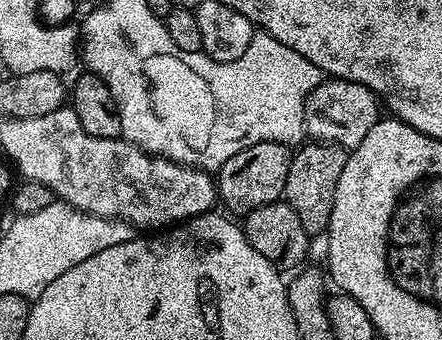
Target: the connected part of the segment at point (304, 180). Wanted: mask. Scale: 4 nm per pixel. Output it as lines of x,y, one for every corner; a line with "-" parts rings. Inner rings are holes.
319,141
305,142
292,156
282,199
290,205
290,209
294,209
294,213
298,213
298,221
302,221
302,229
306,229
310,237
323,236
327,232
330,213
334,209
334,193
338,189
338,177
342,177
347,160
348,151
345,148
336,143

